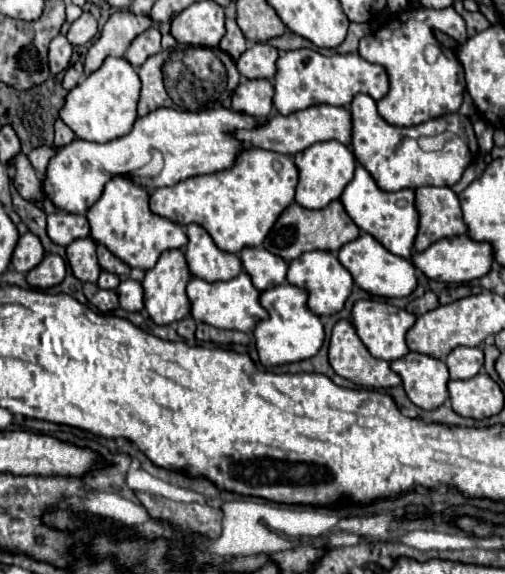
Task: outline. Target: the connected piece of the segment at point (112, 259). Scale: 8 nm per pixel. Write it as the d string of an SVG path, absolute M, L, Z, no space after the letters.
M98 244L98 262L100 262L102 270L112 272L112 274L118 274L120 278L128 276L128 272L130 272L130 266L126 266L122 260L118 260L118 258L116 258L106 246L102 246L102 244Z

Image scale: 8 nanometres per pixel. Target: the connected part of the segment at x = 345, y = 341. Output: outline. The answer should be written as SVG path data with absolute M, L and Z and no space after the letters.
M340 320L334 324L332 328L332 338L330 338L330 348L328 348L328 360L330 366L334 368L334 372L358 386L366 386L366 388L392 388L398 386L402 382L402 378L390 370L390 364L386 360L378 360L374 358L366 346L362 344L362 340L358 338L354 326L350 324L350 320Z

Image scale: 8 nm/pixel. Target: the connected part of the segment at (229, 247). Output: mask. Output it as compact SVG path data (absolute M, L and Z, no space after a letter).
M244 148L228 170L194 176L174 186L158 188L150 196L150 210L180 226L198 224L224 252L240 252L246 246L260 246L278 214L294 202L298 168L290 156Z

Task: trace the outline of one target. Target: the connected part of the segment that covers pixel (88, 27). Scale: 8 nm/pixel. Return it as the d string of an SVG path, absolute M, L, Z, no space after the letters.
M82 12L80 18L76 18L72 24L70 24L70 30L68 30L68 42L78 46L78 44L86 44L88 40L92 40L98 32L98 24L96 24L96 18L90 14L90 12Z

